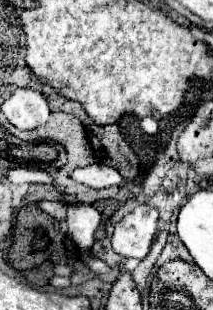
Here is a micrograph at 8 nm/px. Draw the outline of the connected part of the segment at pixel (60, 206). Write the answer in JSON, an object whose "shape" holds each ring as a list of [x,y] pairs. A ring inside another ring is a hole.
{"shape":[[[40,200],[38,206],[40,206],[44,212],[52,214],[52,216],[60,222],[60,230],[66,236],[68,233],[66,222],[68,204],[64,204],[64,202],[48,202],[48,200]]]}

